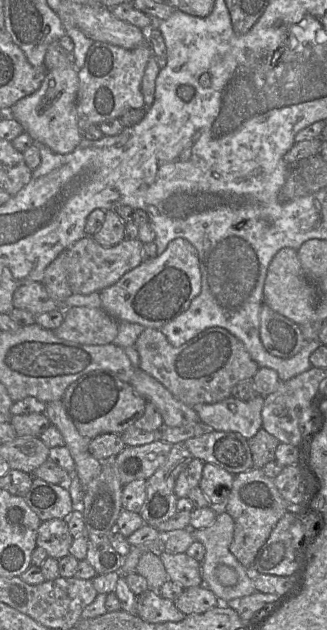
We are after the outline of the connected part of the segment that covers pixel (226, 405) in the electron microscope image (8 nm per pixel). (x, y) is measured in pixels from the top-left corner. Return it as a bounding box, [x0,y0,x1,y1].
[192,394,265,439]

